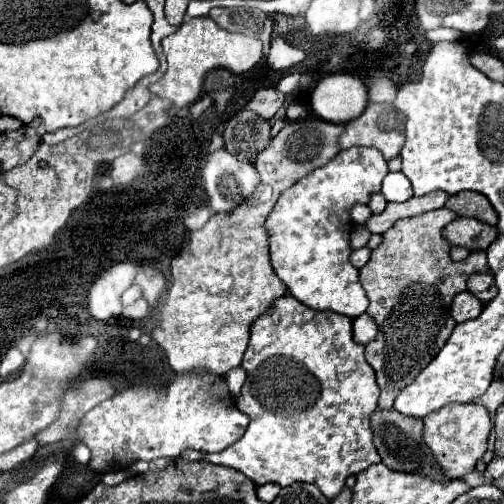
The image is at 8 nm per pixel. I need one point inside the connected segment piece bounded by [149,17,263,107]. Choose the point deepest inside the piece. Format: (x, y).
(199, 45)

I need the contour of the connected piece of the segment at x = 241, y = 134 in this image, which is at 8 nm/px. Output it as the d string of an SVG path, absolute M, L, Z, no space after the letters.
M253 111L237 113L223 131L225 149L231 151L237 159L255 163L257 155L271 141L271 125L267 119L259 119Z

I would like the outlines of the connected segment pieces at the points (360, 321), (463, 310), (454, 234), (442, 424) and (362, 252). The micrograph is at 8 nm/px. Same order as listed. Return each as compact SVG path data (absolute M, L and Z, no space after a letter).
M359 315L353 319L353 339L361 345L367 345L371 343L375 337L377 337L379 329L377 329L377 323L375 319L371 319L371 315Z
M467 291L455 295L453 305L451 305L451 317L453 317L457 323L475 319L481 311L483 311L483 303L481 303L477 297L473 297L471 293L467 293Z
M457 217L443 229L443 239L447 239L451 247L465 247L469 251L487 249L495 237L497 237L497 227L485 225L469 217Z
M467 403L467 405L447 405L423 419L423 439L431 447L431 453L437 457L445 475L451 479L463 479L471 469L475 469L477 461L483 457L487 449L487 437L491 431L491 417L485 407Z
M369 247L355 249L355 251L351 253L351 263L353 263L357 269L361 269L361 267L369 261L369 255L371 255L371 249L369 249Z

